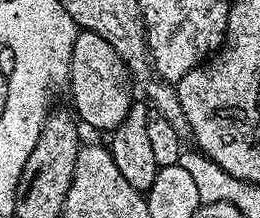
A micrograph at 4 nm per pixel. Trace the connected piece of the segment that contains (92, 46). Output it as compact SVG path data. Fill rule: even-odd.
M80 29L74 39L74 51L70 51L68 85L72 89L71 108L75 116L92 129L116 129L118 123L126 119L126 111L130 111L134 100L134 94L128 90L130 81L118 51L114 51L114 47L110 47L102 35L94 35L94 31L89 29Z

